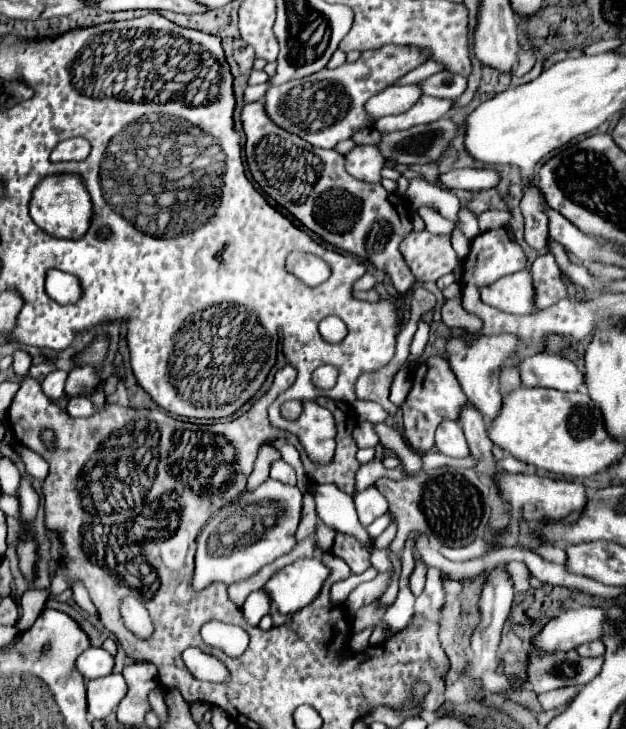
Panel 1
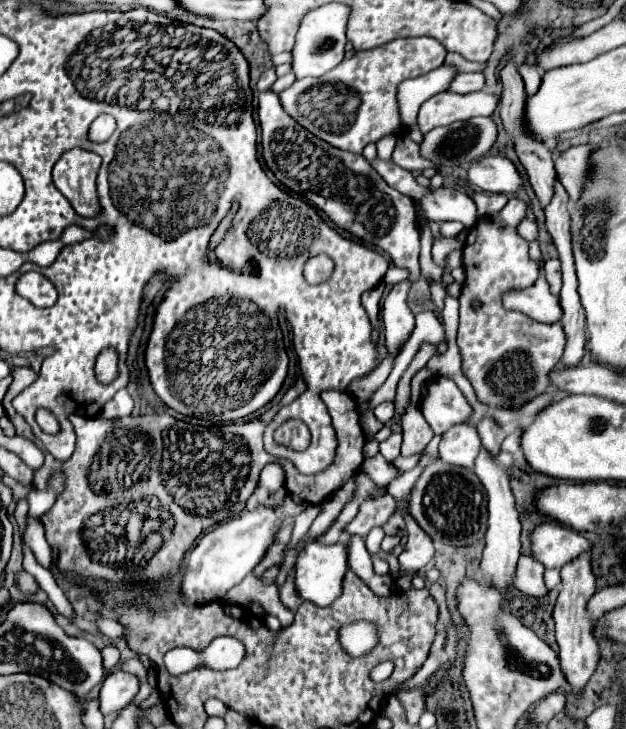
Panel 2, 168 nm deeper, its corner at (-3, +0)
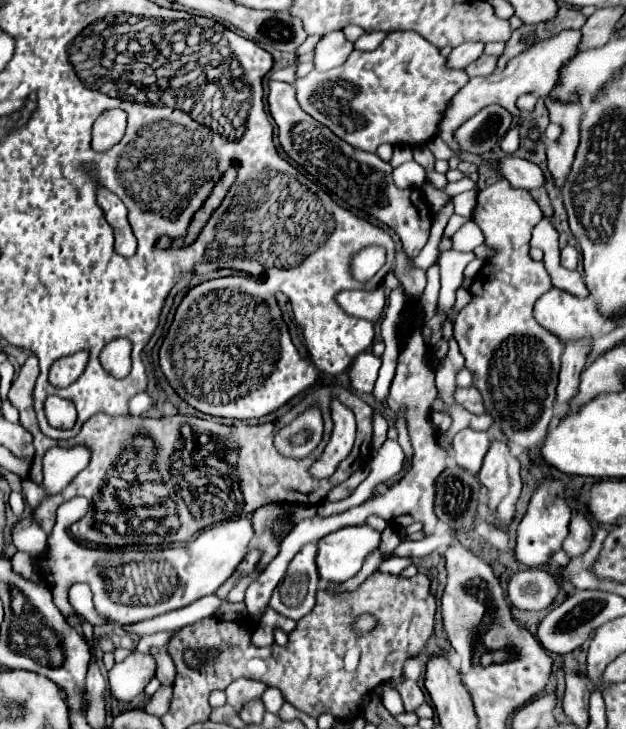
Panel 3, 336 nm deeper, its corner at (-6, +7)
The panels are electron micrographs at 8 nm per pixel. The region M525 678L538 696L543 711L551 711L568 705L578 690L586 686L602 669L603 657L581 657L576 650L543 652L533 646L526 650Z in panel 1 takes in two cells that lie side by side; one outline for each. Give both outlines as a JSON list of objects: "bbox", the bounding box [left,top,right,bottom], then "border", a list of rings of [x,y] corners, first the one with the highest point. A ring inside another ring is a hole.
[{"bbox":[525,646,604,695],"border":[[[528,646],[525,660],[525,678],[536,695],[565,686],[579,690],[598,675],[604,663],[603,657],[581,657],[576,650],[543,652],[533,646]]]},{"bbox":[537,686,578,711],"border":[[[565,686],[549,692],[543,692],[543,694],[537,695],[537,700],[543,711],[551,711],[568,705],[576,697],[577,693],[578,690],[574,686]]]}]

